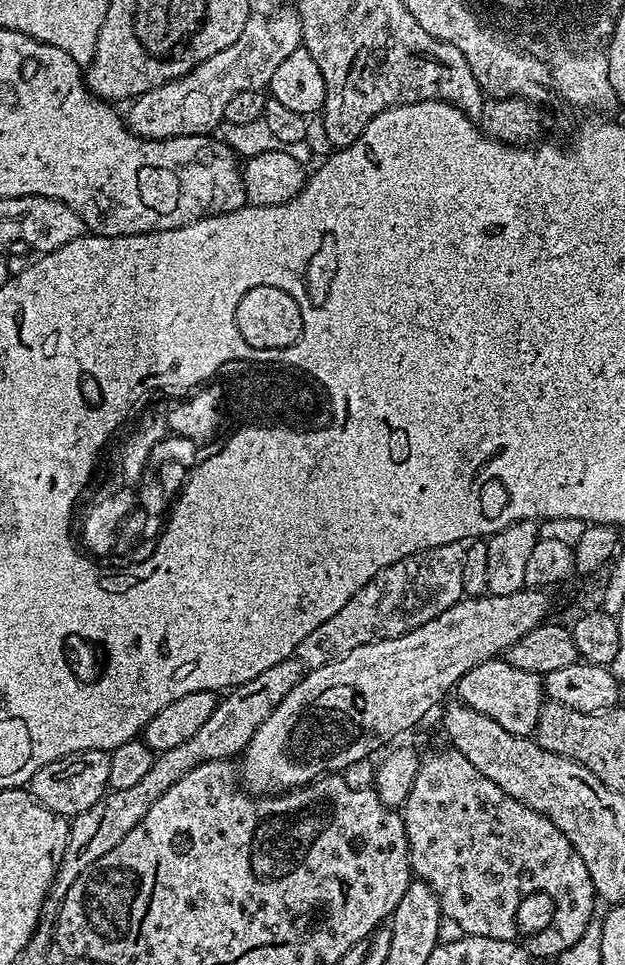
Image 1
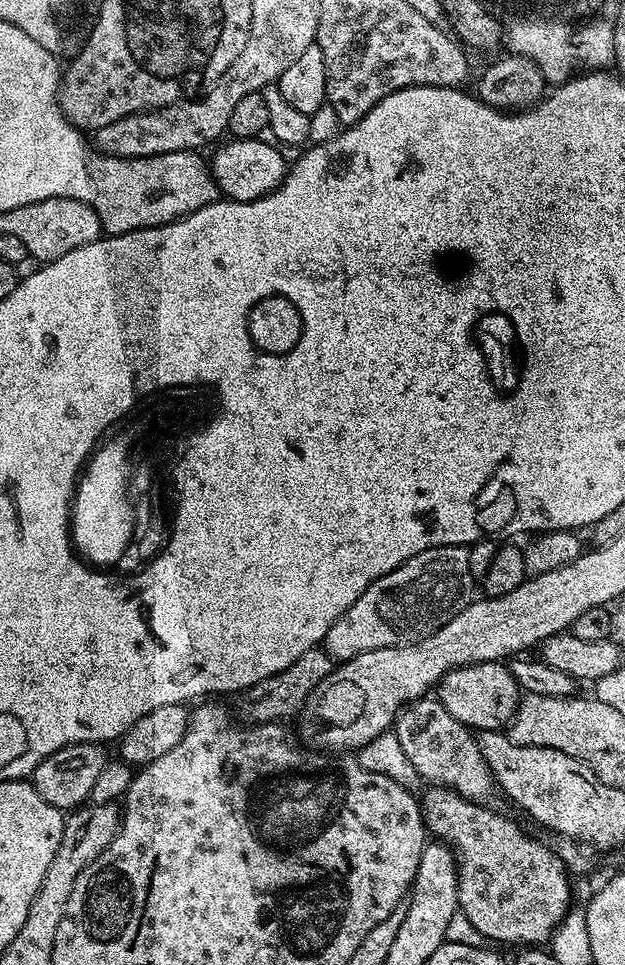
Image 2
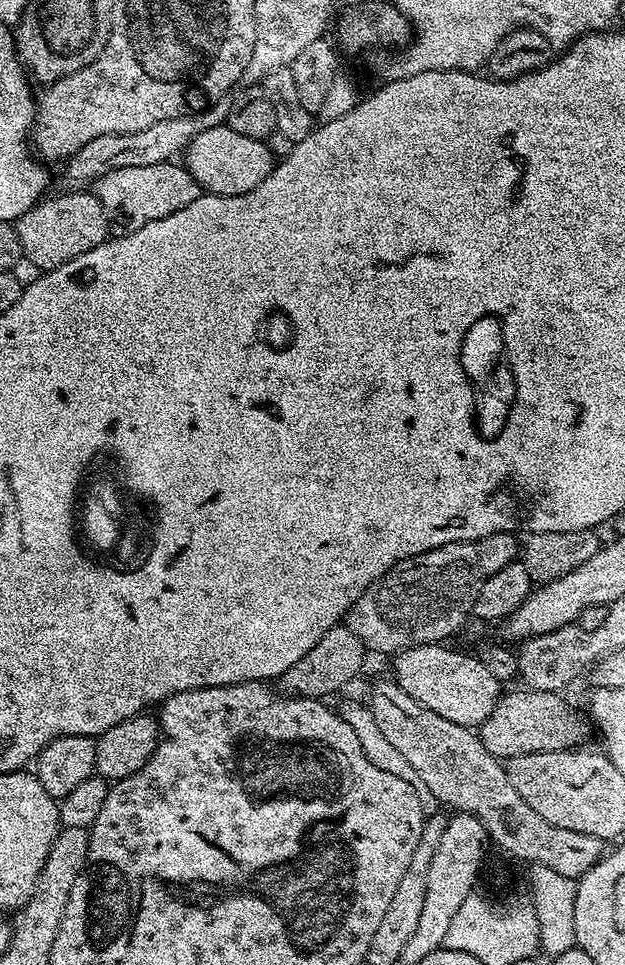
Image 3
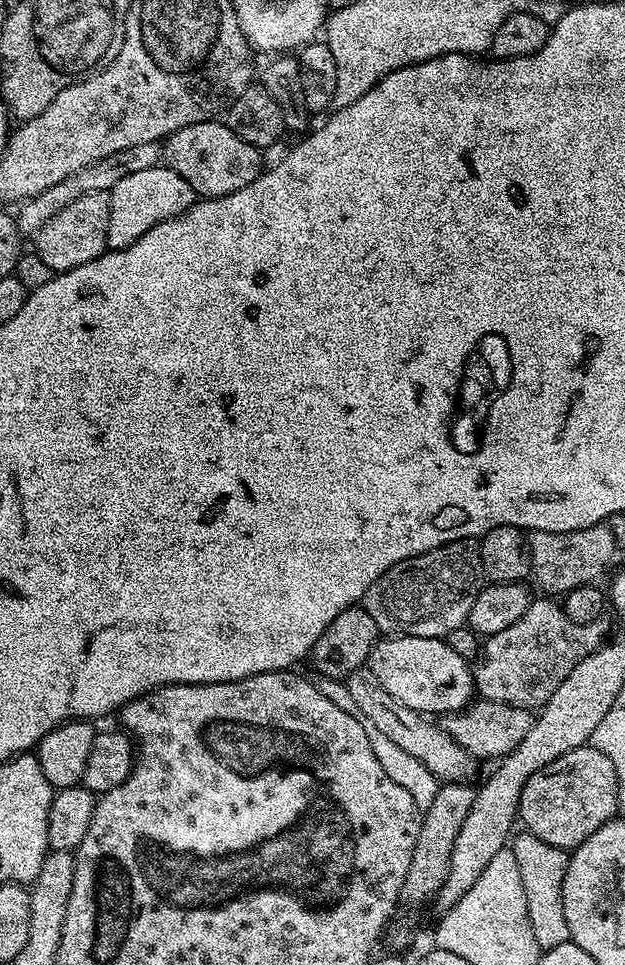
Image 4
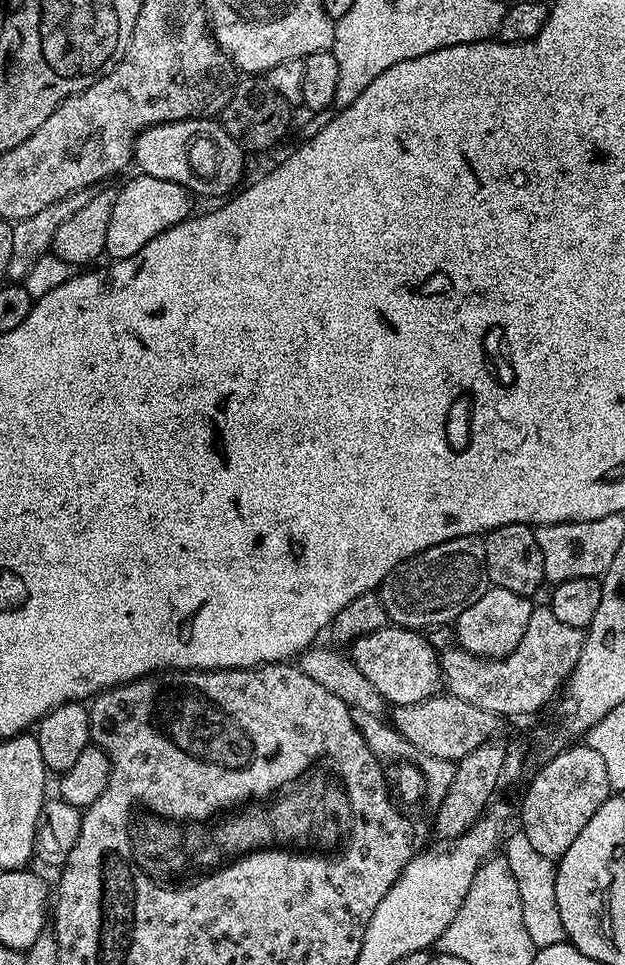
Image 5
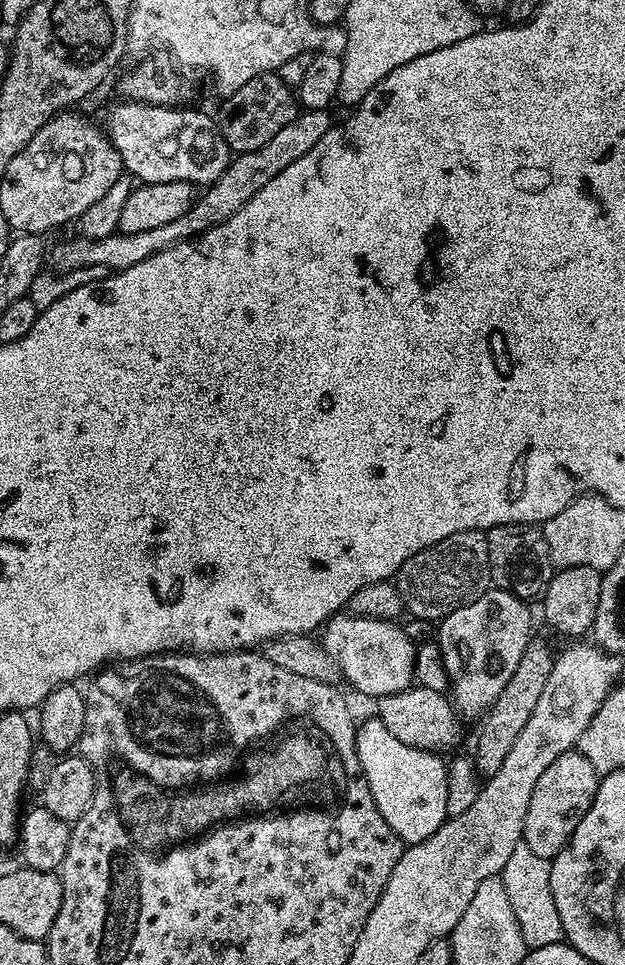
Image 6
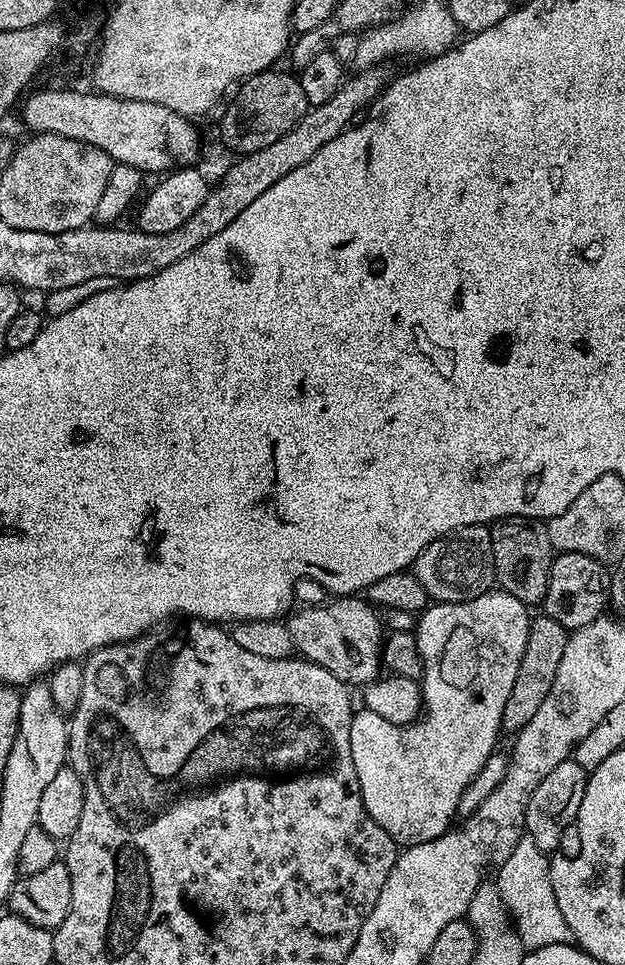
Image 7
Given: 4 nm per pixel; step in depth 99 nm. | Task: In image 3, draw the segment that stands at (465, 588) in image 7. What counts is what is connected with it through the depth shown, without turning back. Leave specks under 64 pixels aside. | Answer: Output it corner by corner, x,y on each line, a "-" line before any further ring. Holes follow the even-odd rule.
467,540
450,542
429,552
418,554
398,562
386,575
378,578
354,602
346,617
346,626
358,634
365,649
372,652
395,654
419,644
438,644
447,641
464,624
464,619
472,616
472,607
478,587
476,571
476,546

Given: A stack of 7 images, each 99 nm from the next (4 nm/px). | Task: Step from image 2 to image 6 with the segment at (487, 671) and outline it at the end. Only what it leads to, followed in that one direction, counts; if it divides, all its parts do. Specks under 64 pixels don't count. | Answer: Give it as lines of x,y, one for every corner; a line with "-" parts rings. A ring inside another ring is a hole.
337,614
323,625
323,632
324,653
336,663
337,673
348,679
348,684
354,691
379,698
413,687
416,644
407,637
399,623
376,620
372,616

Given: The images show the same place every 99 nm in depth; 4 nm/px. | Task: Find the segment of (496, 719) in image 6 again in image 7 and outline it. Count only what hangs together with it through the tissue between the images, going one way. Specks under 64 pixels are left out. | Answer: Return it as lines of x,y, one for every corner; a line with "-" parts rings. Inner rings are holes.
540,614
528,625
526,650
522,654
522,662
518,666
518,678
514,678
514,690
510,690
510,698
506,701
506,710
502,710
501,729
505,733
515,734
538,714
546,694
550,694
550,686
554,686
554,674
558,674
558,666
562,663
562,650
566,646
570,632
563,628
554,618

